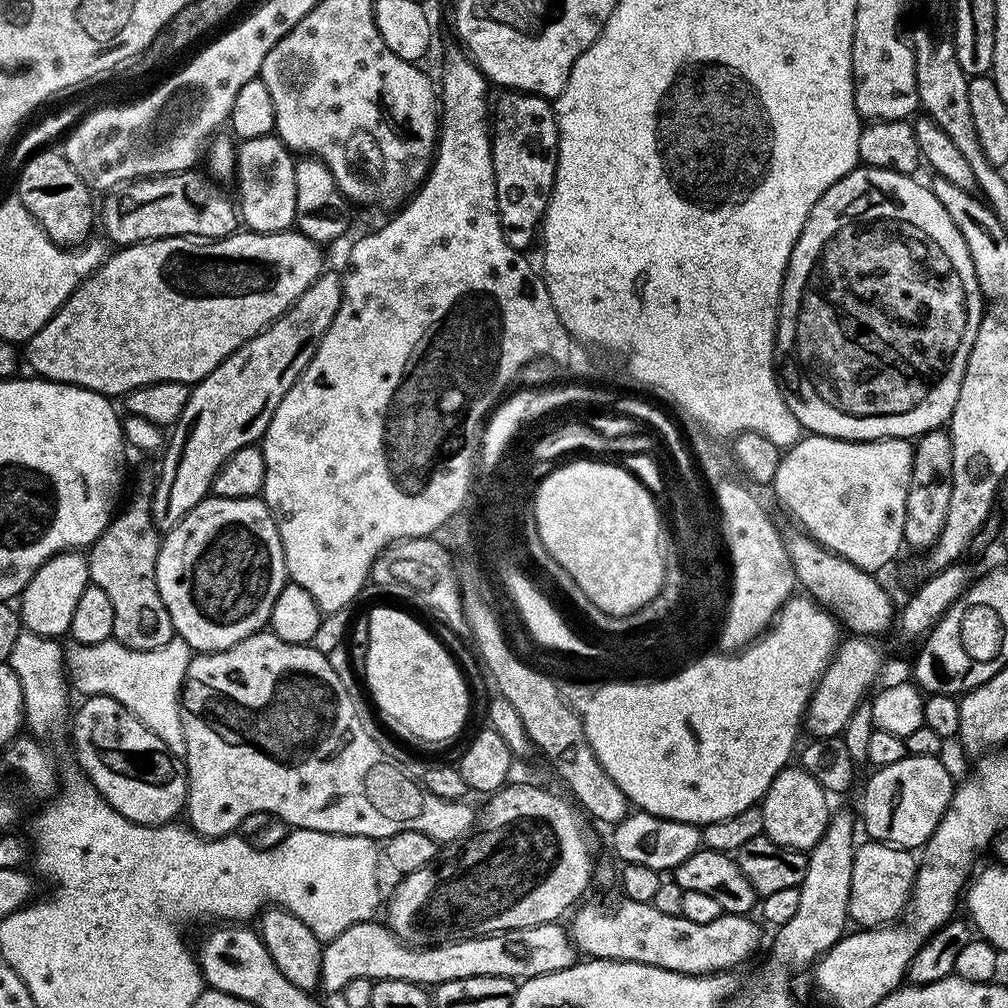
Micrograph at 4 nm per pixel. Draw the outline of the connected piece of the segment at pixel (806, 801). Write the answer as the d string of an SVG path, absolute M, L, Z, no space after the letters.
M789 766L779 772L770 782L764 799L759 805L762 810L764 835L781 844L783 848L810 850L815 846L827 828L830 815L829 793L801 766Z

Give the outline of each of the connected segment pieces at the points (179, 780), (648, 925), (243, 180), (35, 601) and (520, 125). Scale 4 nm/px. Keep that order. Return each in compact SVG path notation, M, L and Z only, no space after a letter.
M86 696L79 702L80 709L72 716L72 744L76 747L79 771L102 794L106 803L122 814L122 818L146 826L173 823L179 817L176 815L185 811L188 802L188 769L183 759L173 756L166 742L126 710L122 702L109 696Z
M627 898L621 901L613 908L581 903L575 909L576 917L570 925L571 940L585 957L629 960L681 972L683 976L706 976L724 974L732 970L728 968L738 967L743 960L751 958L752 951L760 944L760 928L751 915L725 914L714 918L714 922L690 922L682 915L662 913L655 903L643 904Z
M275 134L250 138L237 147L238 216L247 231L287 232L295 225L295 166L293 153Z
M69 550L51 556L33 574L18 597L21 625L34 634L63 637L68 632L70 618L74 618L74 606L78 603L78 597L89 583L88 558L83 551Z
M505 91L500 101L494 104L494 123L490 128L492 137L492 165L496 179L496 213L504 225L504 237L510 246L528 250L532 235L537 235L543 225L544 215L552 197L552 187L556 181L558 162L558 122L553 101L541 96L531 96L528 92Z

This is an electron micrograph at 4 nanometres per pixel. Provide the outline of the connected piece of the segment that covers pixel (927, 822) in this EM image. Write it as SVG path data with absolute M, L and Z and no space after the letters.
M906 755L902 762L894 762L894 766L876 768L873 771L873 776L864 788L864 828L871 839L881 840L884 844L896 844L899 848L909 850L923 849L952 801L954 779L952 780L947 766L942 761L940 756Z

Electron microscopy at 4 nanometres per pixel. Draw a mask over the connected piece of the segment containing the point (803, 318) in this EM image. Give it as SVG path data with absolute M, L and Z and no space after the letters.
M856 167L850 174L834 182L834 186L830 186L826 194L814 202L814 210L810 210L810 218L806 218L806 226L802 226L802 234L798 234L798 242L794 242L788 268L784 271L784 285L780 288L780 313L776 319L776 359L778 383L784 393L786 406L790 406L790 414L798 418L805 433L838 440L908 440L943 429L952 419L952 411L962 390L966 362L970 358L980 320L986 314L984 304L986 300L974 274L974 262L970 262L970 250L966 250L966 242L962 234L958 234L958 226L954 226L942 202L934 198L931 187L894 170Z

